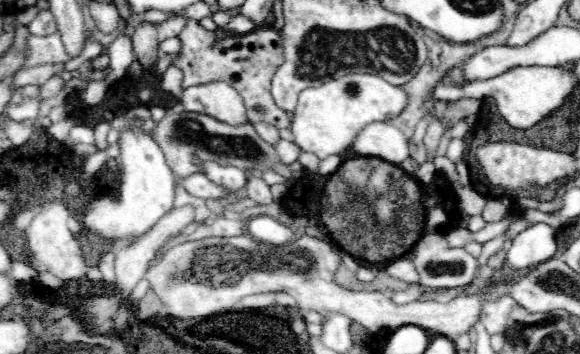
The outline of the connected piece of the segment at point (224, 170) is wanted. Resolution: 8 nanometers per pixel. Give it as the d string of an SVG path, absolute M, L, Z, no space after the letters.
M204 165L204 175L214 183L222 185L224 189L242 189L248 181L246 173L236 167L222 167L222 165Z

